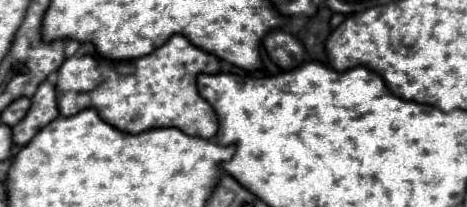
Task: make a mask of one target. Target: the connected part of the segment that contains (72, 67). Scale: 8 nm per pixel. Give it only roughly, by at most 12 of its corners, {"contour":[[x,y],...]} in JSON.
{"contour":[[172,35],[130,61],[92,43],[58,69],[64,117],[92,107],[126,133],[212,139],[196,91],[216,55]]}

